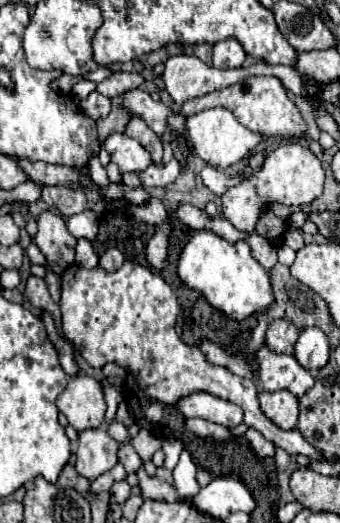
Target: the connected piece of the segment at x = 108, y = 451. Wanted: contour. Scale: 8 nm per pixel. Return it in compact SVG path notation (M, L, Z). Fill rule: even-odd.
M84 429L78 435L76 451L76 471L94 481L98 475L110 471L116 465L118 443L108 435L106 429Z

